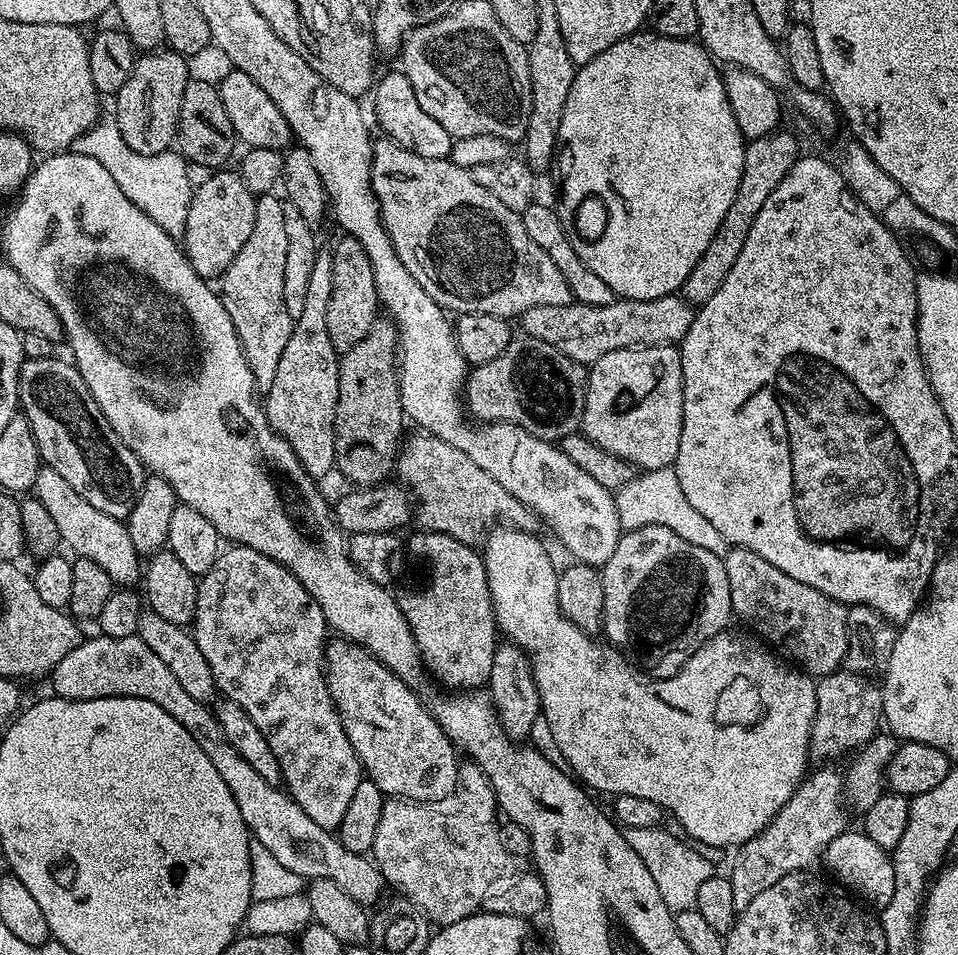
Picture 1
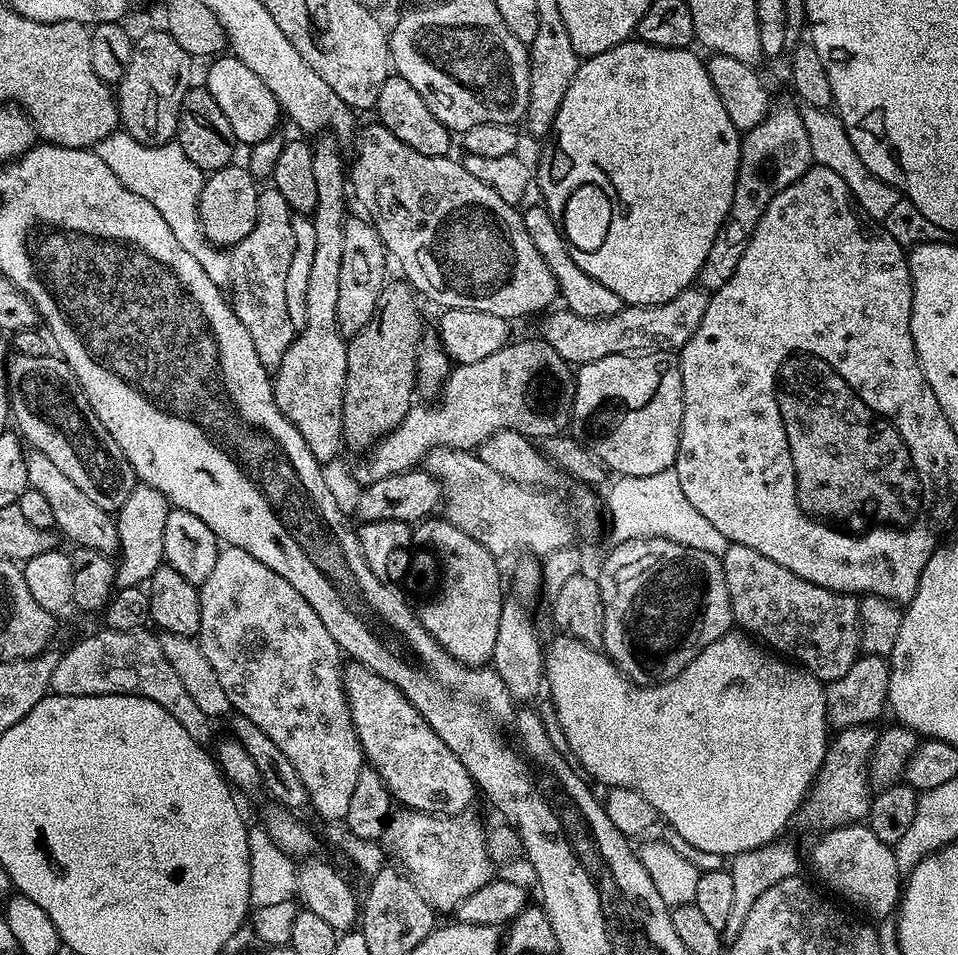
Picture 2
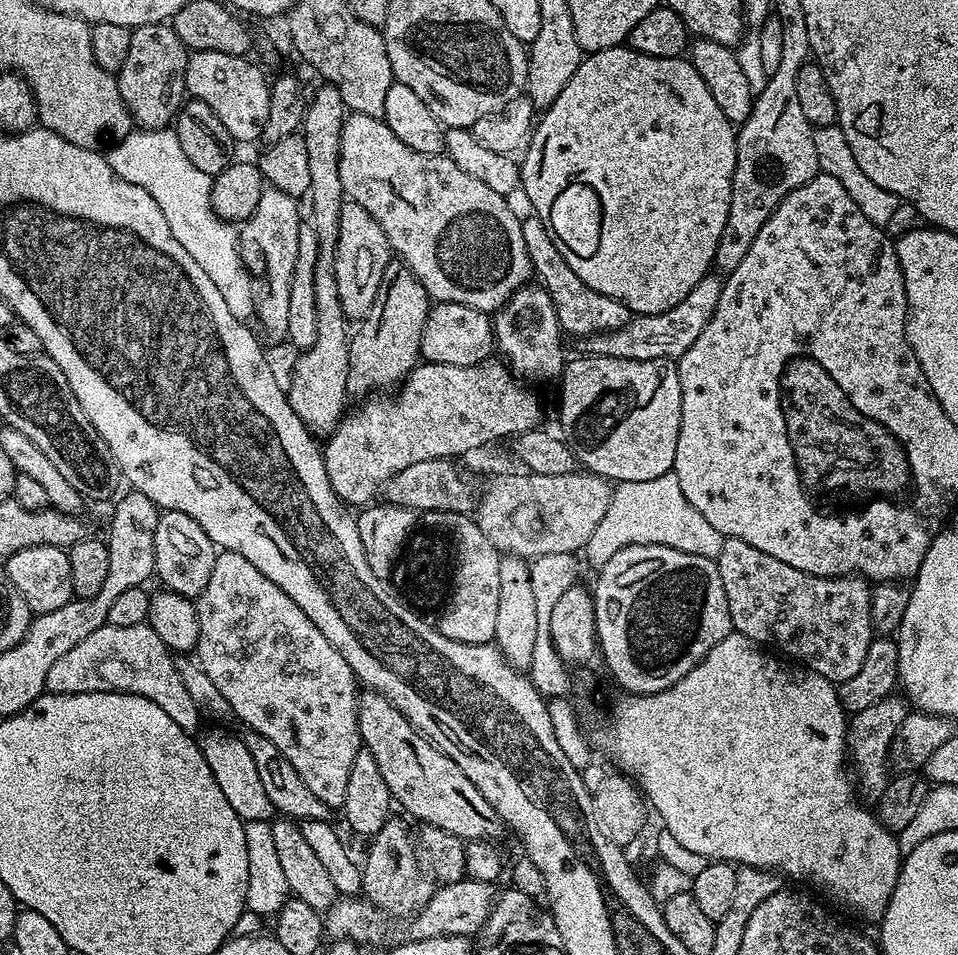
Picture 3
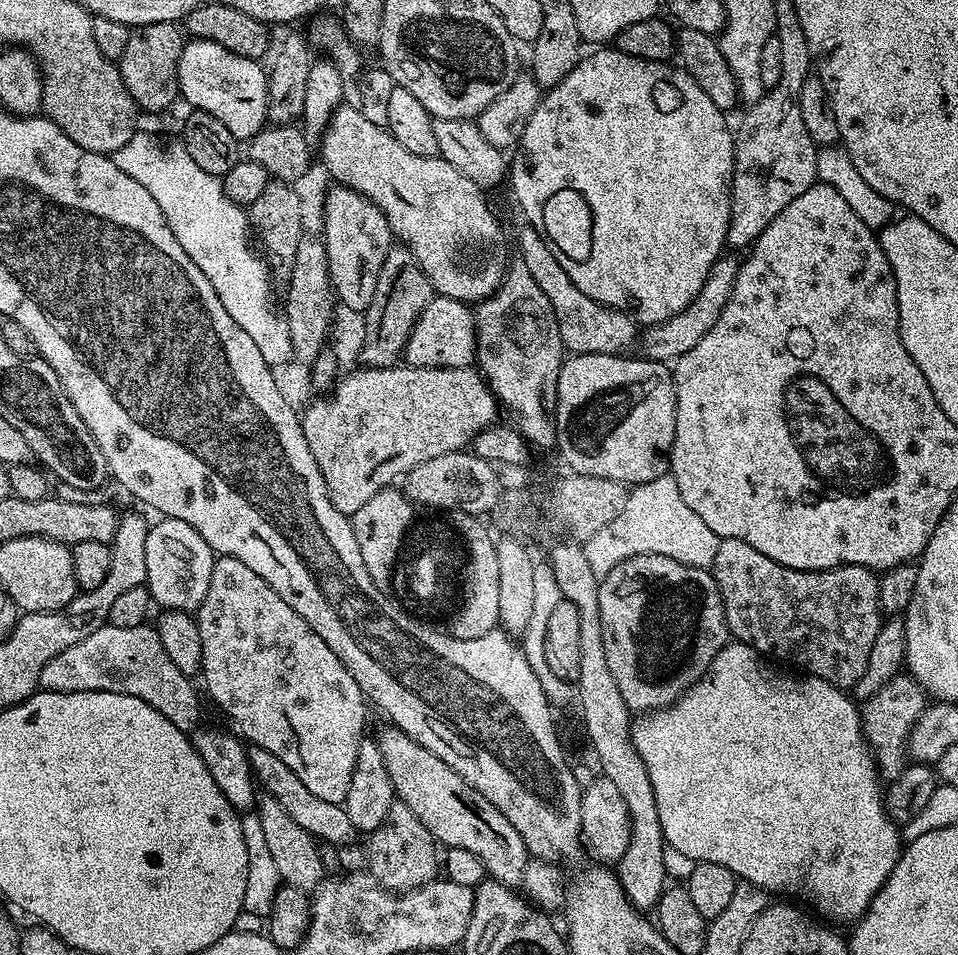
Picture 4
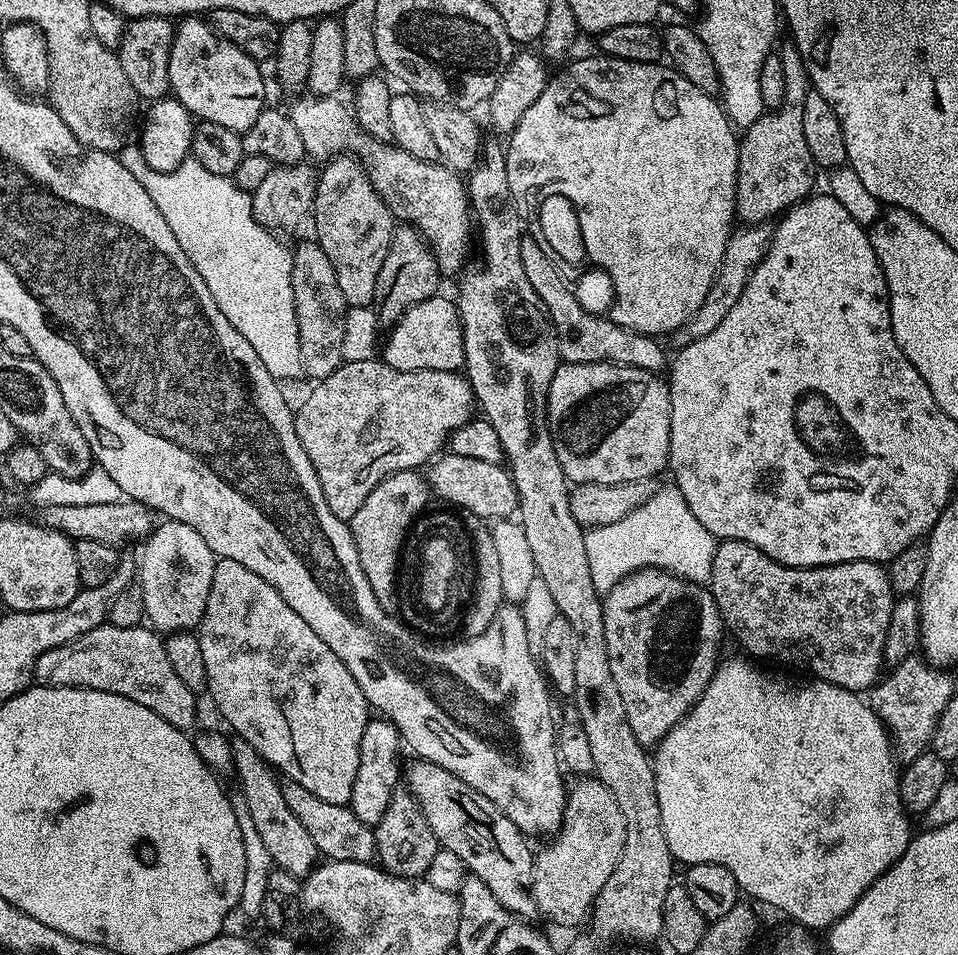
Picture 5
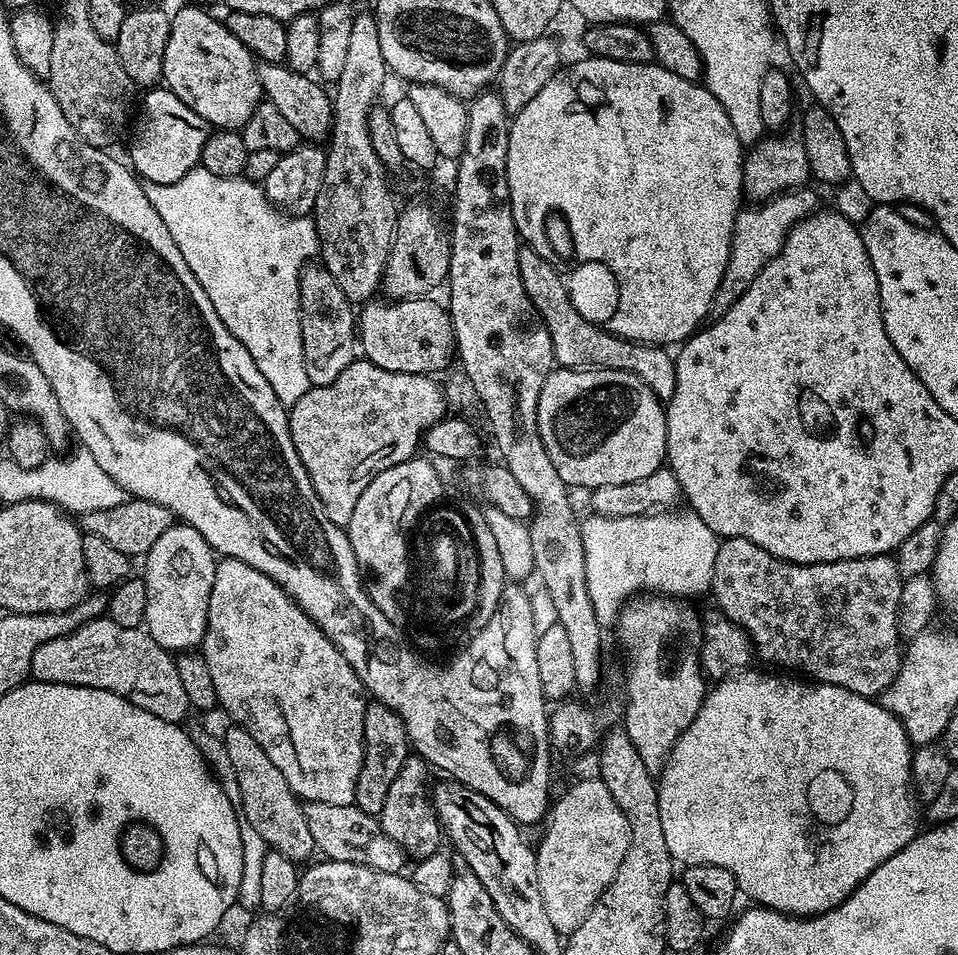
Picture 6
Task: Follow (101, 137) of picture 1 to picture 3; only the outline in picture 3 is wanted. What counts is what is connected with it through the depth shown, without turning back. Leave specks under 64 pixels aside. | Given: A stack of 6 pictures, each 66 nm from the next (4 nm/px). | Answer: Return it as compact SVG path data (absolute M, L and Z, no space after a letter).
M171 127L130 131L126 138L111 145L106 155L108 165L118 178L142 186L142 190L158 202L158 210L166 214L174 238L178 238L186 254L206 270L210 282L218 286L218 294L226 298L230 314L239 320L251 321L254 316L254 280L240 257L237 229L215 212L211 204L213 177L198 170L198 166L186 158L176 131Z

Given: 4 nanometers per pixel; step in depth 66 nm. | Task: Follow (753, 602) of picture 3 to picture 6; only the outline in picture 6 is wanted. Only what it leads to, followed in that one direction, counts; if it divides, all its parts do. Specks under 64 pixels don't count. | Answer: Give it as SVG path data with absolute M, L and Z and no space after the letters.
M724 538L720 540L718 554L714 558L714 578L710 596L716 599L715 607L723 612L727 620L733 620L741 630L752 640L752 646L757 657L760 656L768 664L781 664L781 669L797 668L805 677L821 684L833 684L842 686L859 696L869 698L879 697L894 682L902 663L902 633L900 630L900 599L902 598L902 586L905 577L901 576L895 559L887 556L867 556L866 558L854 558L853 560L839 560L838 562L822 562L821 564L795 564L789 560L778 558L770 554L770 550L762 550L762 546L754 546L754 542L746 542L746 538Z

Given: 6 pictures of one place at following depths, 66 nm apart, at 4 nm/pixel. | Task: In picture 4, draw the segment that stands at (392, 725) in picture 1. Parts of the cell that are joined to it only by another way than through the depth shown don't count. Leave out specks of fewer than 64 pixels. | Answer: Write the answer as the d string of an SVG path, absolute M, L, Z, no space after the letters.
M387 727L380 733L375 733L374 739L382 750L382 758L386 762L386 772L390 774L390 782L392 789L396 792L396 799L410 806L410 810L414 810L418 822L422 822L422 826L426 826L426 830L430 830L432 837L445 849L461 848L474 854L474 858L480 860L485 873L497 884L504 884L513 890L519 889L524 883L524 871L530 859L528 847L522 842L522 834L518 834L518 830L510 826L508 819L494 805L486 802L486 798L482 798L482 794L478 794L474 786L470 786L457 772L450 770L450 766L446 766L446 762L442 762L438 754L430 754L426 746L422 746L417 740L407 736L401 728Z

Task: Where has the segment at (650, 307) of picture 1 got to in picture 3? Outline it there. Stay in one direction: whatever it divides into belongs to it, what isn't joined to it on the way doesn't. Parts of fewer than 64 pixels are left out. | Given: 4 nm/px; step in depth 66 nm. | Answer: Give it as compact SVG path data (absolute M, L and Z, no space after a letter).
M716 274L706 275L700 279L698 286L694 286L694 290L690 290L690 294L686 294L686 298L682 302L678 302L678 306L674 306L662 314L633 315L626 322L626 326L622 326L618 330L589 335L585 339L588 341L585 342L583 351L594 356L613 356L623 360L679 361L680 356L686 354L686 350L690 350L690 346L694 346L694 342L698 342L698 334L702 334L702 330L706 330L706 322L710 322L710 318L718 306L718 298L721 294L721 277Z

